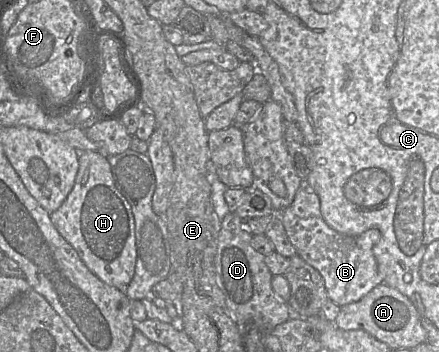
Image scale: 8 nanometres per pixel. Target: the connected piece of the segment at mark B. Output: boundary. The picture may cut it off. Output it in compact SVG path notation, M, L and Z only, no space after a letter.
M305 184L298 189L291 205L281 213L281 218L297 255L320 273L329 300L338 306L360 300L374 287L383 283L373 254L373 247L381 236L378 229L368 229L358 236L335 231L322 217L318 195Z

